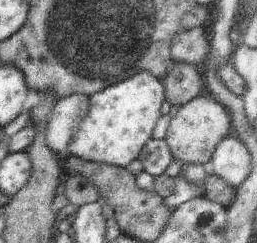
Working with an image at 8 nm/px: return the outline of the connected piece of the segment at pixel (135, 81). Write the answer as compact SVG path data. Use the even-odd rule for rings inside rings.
M139 71L129 79L91 95L89 112L69 143L69 154L86 161L128 168L152 139L164 101L163 80L147 71Z

